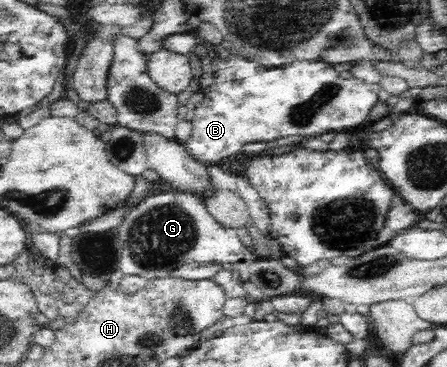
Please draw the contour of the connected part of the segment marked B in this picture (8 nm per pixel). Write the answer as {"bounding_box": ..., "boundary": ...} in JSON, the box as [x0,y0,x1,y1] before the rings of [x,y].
{"bounding_box":[184,53,379,164],"boundary":[[[236,53],[230,59],[214,56],[211,63],[216,81],[212,81],[210,87],[200,88],[204,99],[195,105],[195,116],[191,121],[193,129],[184,144],[194,159],[205,164],[224,164],[240,152],[242,145],[254,141],[269,142],[288,135],[316,135],[324,131],[356,129],[362,123],[369,123],[369,113],[379,102],[379,84],[366,83],[355,77],[343,79],[332,64],[324,61],[293,61],[267,68]]]}

